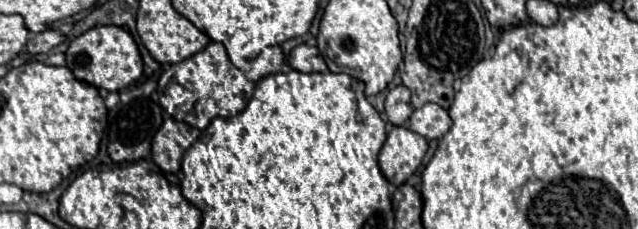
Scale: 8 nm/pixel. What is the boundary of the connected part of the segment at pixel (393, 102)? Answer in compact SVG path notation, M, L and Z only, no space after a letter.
M400 84L396 88L392 88L386 96L386 116L392 124L402 126L408 122L410 114L412 114L412 104L410 104L410 90Z

